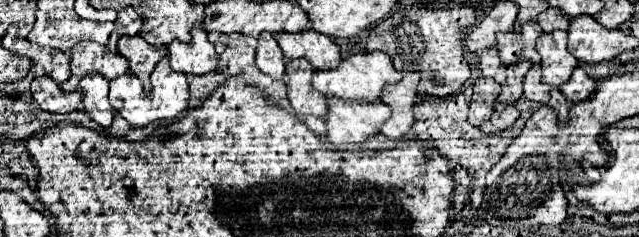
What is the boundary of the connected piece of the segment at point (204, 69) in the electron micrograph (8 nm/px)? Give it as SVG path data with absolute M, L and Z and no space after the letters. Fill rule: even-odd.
M201 23L193 25L191 35L193 35L191 43L173 41L167 45L171 69L185 75L205 75L213 71L217 65L215 47L207 41L207 31L203 29Z

